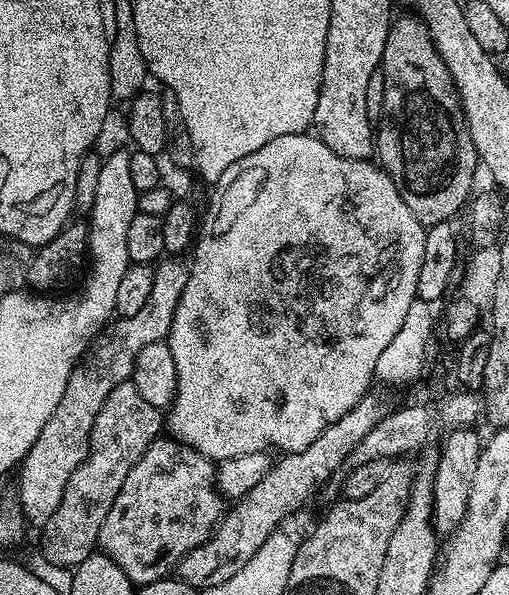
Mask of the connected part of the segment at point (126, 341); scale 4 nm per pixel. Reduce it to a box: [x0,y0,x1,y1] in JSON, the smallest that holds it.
[17,257,187,529]

